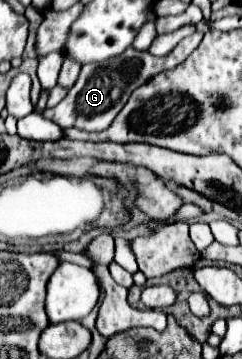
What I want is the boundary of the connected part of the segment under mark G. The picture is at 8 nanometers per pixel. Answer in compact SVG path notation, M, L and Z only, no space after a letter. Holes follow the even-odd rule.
M196 31L193 35L181 40L169 55L165 55L161 59L153 57L149 51L137 51L131 47L129 51L125 51L125 55L121 55L121 59L109 59L109 63L103 63L101 67L93 67L93 65L81 67L79 79L69 89L67 97L53 109L45 109L43 117L55 121L63 129L77 127L81 131L105 131L113 123L117 113L123 109L123 105L127 103L133 89L147 83L153 75L173 69L179 63L183 63L187 59L187 55L197 49L202 38L203 33ZM185 41L191 41L191 43L185 45Z

